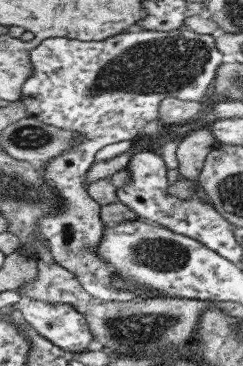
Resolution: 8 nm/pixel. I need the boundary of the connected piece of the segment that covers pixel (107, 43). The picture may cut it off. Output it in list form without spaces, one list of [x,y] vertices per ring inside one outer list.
[[[132,30],[126,31],[123,33],[118,33],[117,35],[110,36],[106,40],[99,41],[82,41],[82,40],[74,40],[69,37],[50,37],[49,39],[43,40],[39,46],[36,46],[34,49],[30,49],[30,62],[33,66],[33,73],[31,77],[26,79],[26,82],[22,85],[22,92],[19,96],[19,100],[22,101],[22,104],[26,107],[26,112],[28,117],[34,117],[36,119],[40,119],[44,124],[51,124],[56,128],[66,128],[69,130],[77,130],[79,134],[81,134],[81,141],[76,143],[71,149],[68,149],[62,152],[61,155],[55,156],[53,159],[50,159],[48,162],[44,163],[45,167],[45,182],[47,186],[51,186],[57,194],[59,194],[59,198],[63,200],[63,207],[57,213],[46,213],[44,216],[41,216],[37,222],[38,227],[40,227],[40,233],[48,239],[48,243],[50,243],[50,250],[52,253],[52,257],[54,257],[54,261],[61,265],[65,270],[73,273],[77,279],[80,281],[80,285],[86,290],[88,295],[92,295],[94,298],[98,298],[104,301],[111,302],[129,302],[129,301],[140,301],[143,300],[142,297],[139,297],[138,294],[134,294],[134,292],[126,292],[126,290],[118,290],[118,288],[114,288],[111,283],[111,271],[108,270],[107,264],[104,264],[102,260],[98,258],[96,255],[96,248],[98,248],[98,242],[100,242],[102,238],[103,228],[105,224],[103,224],[100,219],[100,205],[95,202],[93,198],[90,198],[90,195],[87,193],[86,184],[85,184],[85,176],[87,172],[90,170],[95,160],[95,154],[105,146],[109,144],[120,142],[123,140],[131,140],[135,141],[143,132],[144,126],[148,124],[148,122],[154,122],[156,118],[159,118],[159,104],[166,98],[179,98],[183,101],[202,101],[203,98],[206,98],[207,92],[209,92],[209,88],[211,88],[211,84],[215,81],[218,67],[222,64],[222,56],[223,54],[216,48],[215,38],[212,35],[201,35],[195,33],[194,31],[186,30],[176,30],[170,32],[158,32],[158,31],[148,31],[148,30]]]

